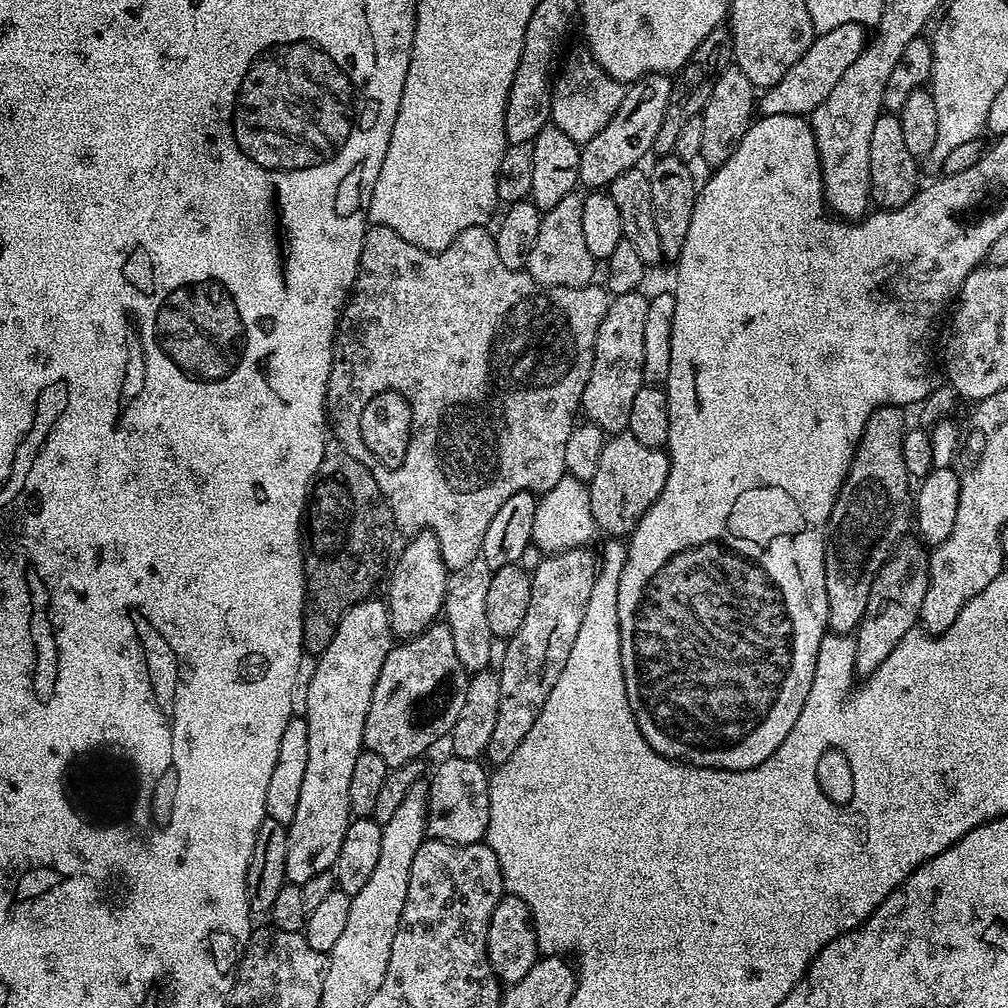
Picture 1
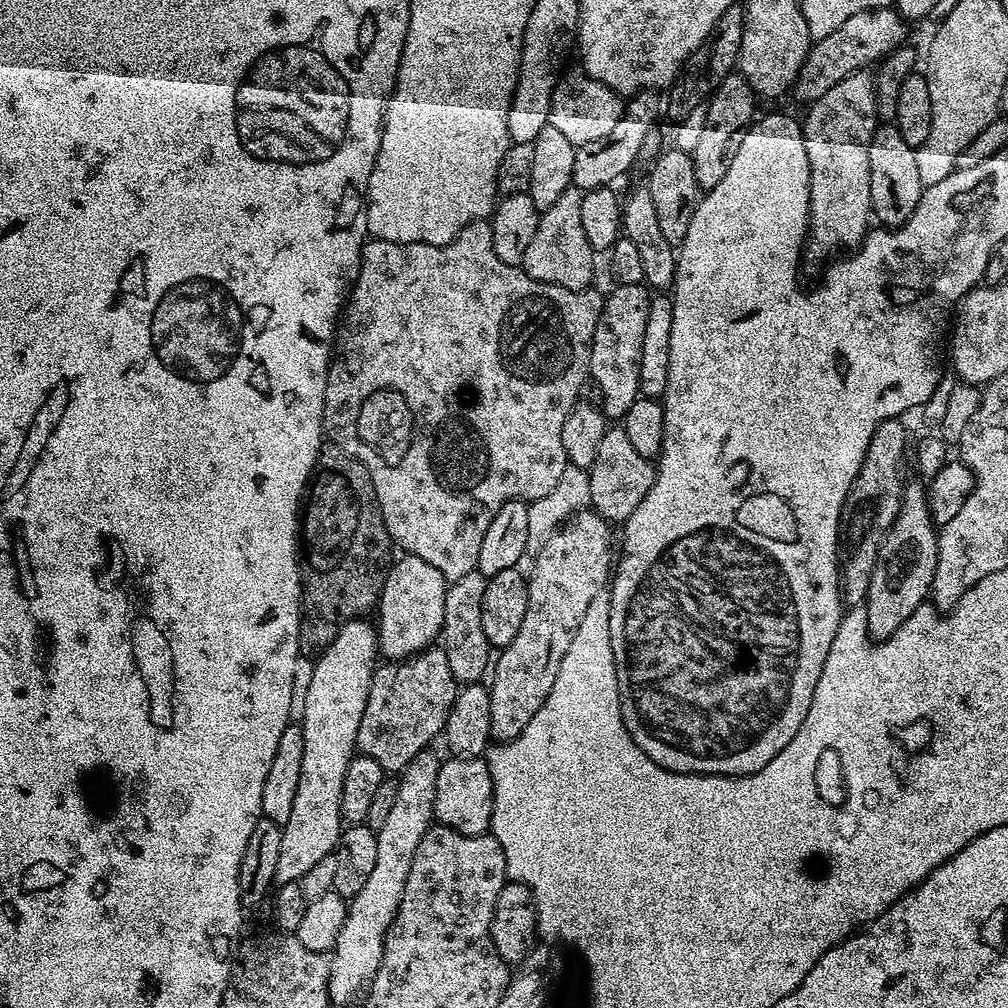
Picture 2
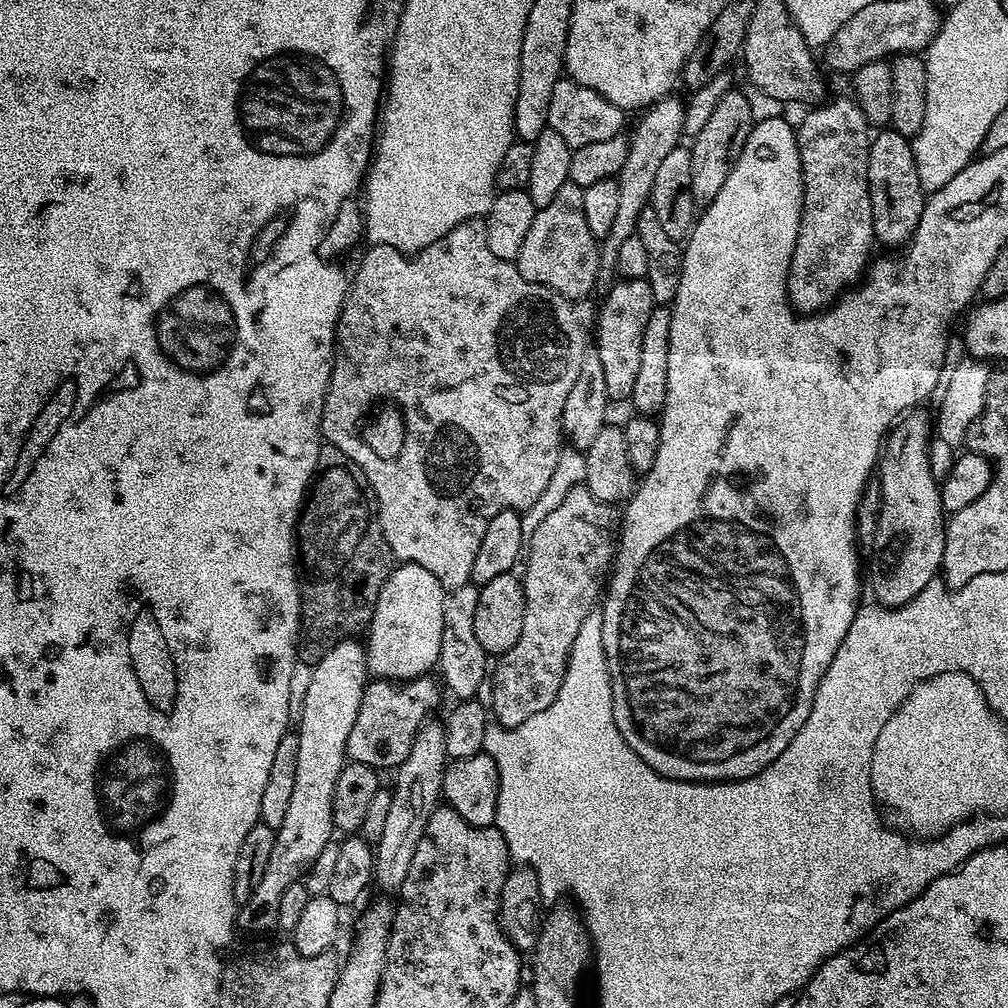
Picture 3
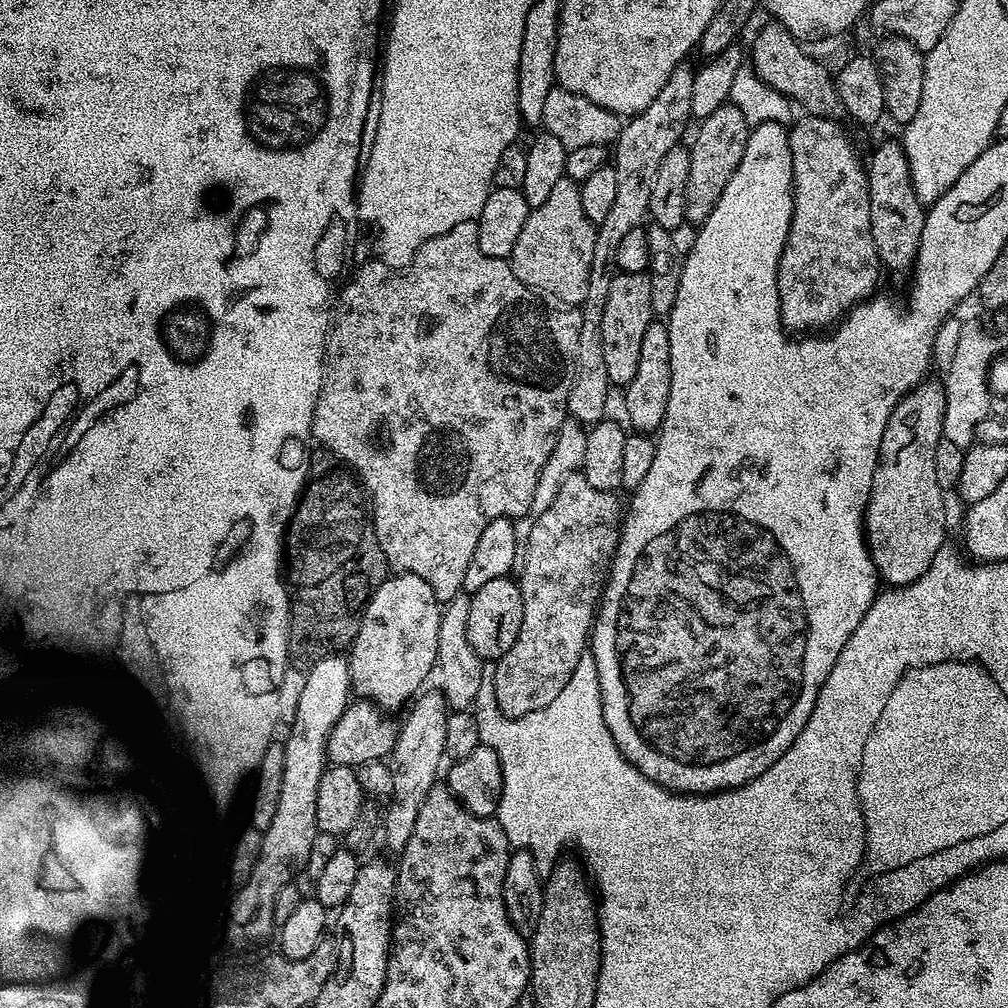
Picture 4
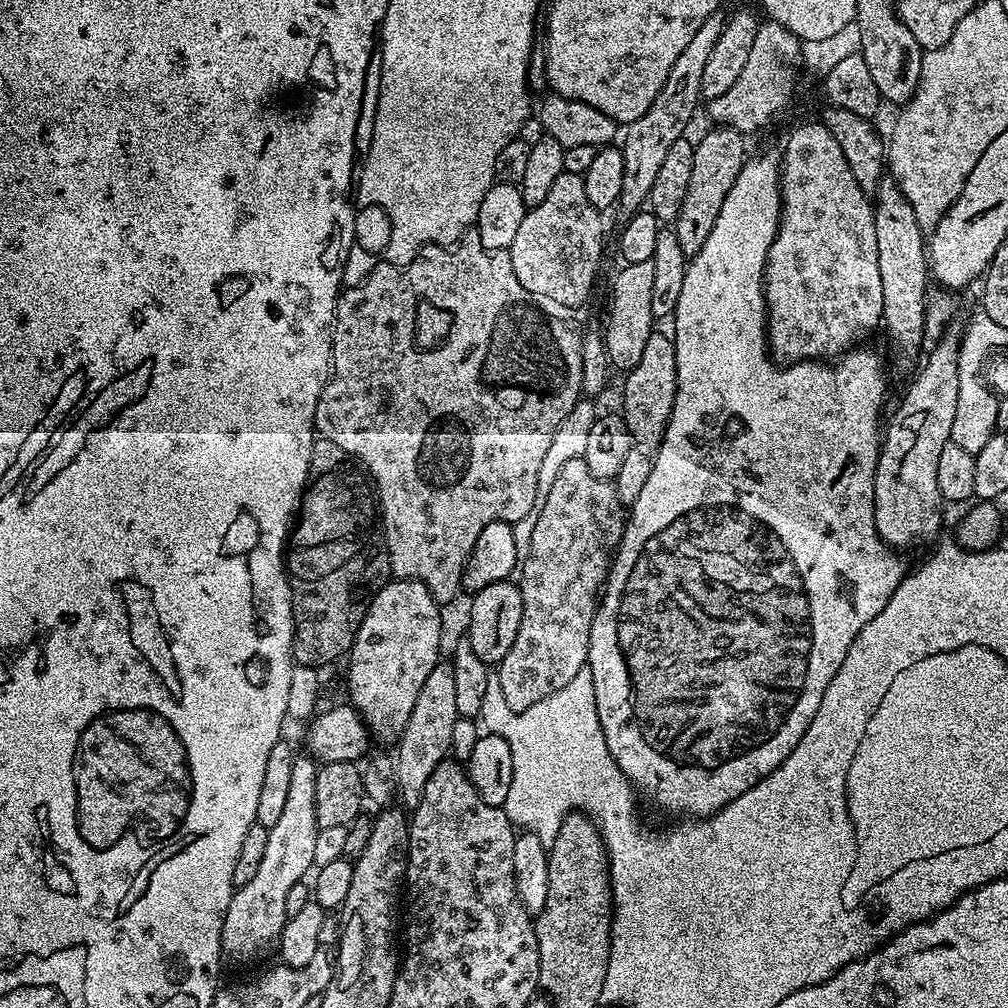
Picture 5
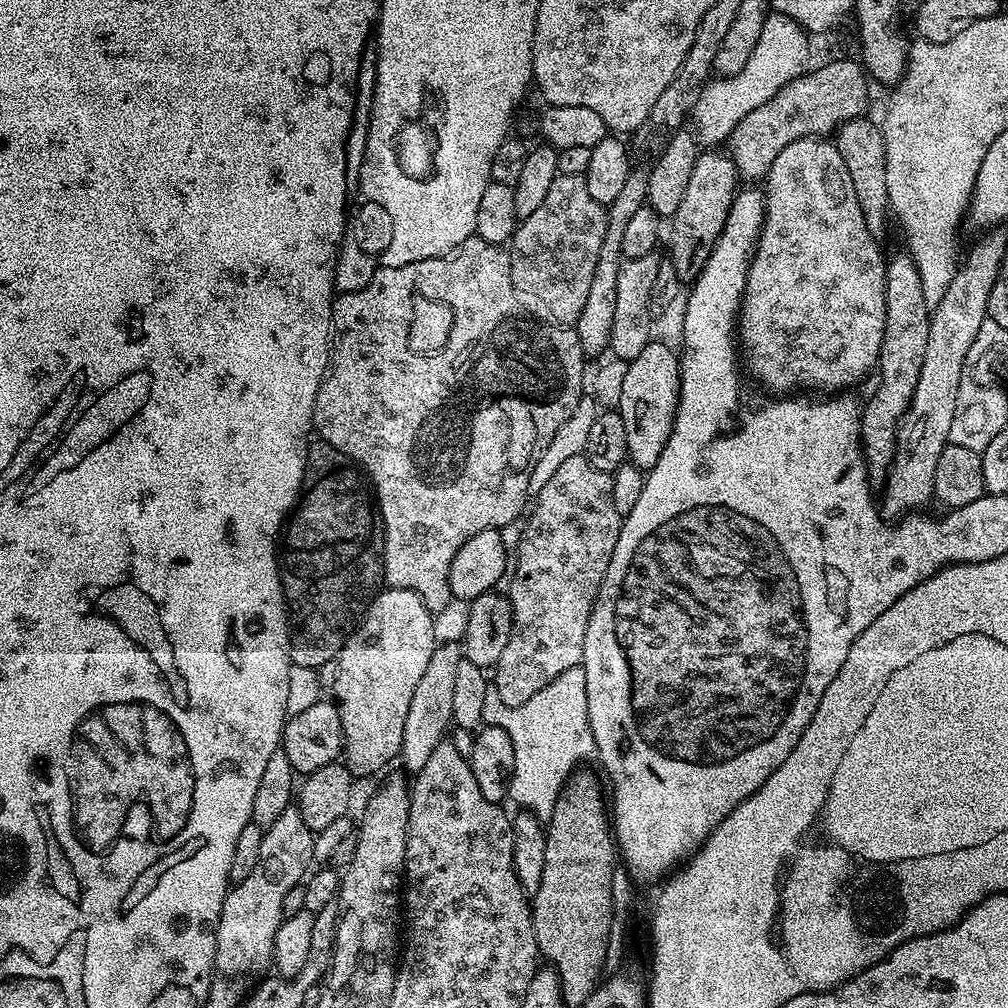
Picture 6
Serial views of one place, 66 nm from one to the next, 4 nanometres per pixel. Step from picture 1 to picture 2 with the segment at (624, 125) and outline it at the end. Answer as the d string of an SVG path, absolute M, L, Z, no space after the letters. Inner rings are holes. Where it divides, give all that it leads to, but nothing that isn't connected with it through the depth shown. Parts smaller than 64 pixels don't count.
M655 91L637 92L625 103L622 118L614 125L614 130L606 134L606 138L597 138L594 142L586 142L586 146L576 149L574 154L574 174L572 182L581 192L598 190L615 185L636 164L636 159L644 152L646 138L653 135L652 127L656 124L656 115L661 115L662 100Z

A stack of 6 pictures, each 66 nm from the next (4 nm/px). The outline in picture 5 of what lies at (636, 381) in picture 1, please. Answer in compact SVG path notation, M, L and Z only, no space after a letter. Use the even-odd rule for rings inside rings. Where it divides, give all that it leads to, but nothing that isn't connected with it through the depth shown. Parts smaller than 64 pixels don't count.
M654 262L624 264L612 280L612 297L608 300L608 325L603 325L602 335L609 365L620 374L627 374L642 359L648 339L654 331L654 317L650 298L654 298Z

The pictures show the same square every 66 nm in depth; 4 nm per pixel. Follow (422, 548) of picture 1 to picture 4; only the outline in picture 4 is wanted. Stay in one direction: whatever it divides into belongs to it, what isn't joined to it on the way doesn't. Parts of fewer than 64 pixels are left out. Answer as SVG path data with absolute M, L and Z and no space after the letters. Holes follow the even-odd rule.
M409 572L389 575L368 601L350 649L355 695L385 710L407 705L425 687L428 675L431 672L433 675L437 667L441 615L442 604L436 599L430 582Z

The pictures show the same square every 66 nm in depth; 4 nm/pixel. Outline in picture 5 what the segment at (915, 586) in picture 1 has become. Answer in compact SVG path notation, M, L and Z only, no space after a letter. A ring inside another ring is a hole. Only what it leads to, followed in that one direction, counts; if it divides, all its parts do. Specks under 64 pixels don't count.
M944 335L931 349L932 353L923 357L918 371L911 377L913 380L909 382L908 389L896 408L896 413L892 416L892 421L889 424L887 421L882 432L880 457L874 474L874 526L889 548L905 550L904 548L912 544L920 544L923 540L930 539L944 520L946 501L938 490L938 460L942 448L951 441L954 413L958 410L960 336L952 335Z

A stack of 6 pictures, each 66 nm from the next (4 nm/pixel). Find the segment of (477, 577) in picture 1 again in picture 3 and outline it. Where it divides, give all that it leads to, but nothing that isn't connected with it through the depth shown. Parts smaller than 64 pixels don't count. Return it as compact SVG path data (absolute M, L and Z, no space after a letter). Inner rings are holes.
M469 582L451 589L444 598L444 629L438 673L443 687L447 691L449 688L456 695L457 701L479 697L480 687L483 684L485 687L490 676L490 657L482 650L478 637L474 635L474 610L478 610L479 593L480 588Z

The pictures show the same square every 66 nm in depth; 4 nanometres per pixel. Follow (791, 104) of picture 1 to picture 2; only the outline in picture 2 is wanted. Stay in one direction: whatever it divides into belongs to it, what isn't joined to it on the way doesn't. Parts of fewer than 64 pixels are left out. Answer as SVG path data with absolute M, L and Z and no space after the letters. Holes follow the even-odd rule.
M895 7L875 8L862 14L854 14L854 18L846 18L834 34L826 34L826 38L815 41L808 49L808 57L798 74L794 85L794 93L800 100L811 102L822 98L830 86L842 82L850 74L871 69L872 63L883 61L885 56L892 55L897 48L905 43L908 28L905 17Z

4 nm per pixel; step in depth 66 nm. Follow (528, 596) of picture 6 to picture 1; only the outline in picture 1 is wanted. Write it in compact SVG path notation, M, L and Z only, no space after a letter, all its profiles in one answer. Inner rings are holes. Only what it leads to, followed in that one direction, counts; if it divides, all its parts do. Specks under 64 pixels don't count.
M581 546L545 555L536 572L534 568L531 573L532 589L526 618L517 632L507 637L505 644L508 645L498 667L498 726L494 726L486 753L487 759L493 760L493 765L503 764L510 754L514 754L514 750L518 750L518 746L522 746L522 738L530 734L534 718L538 718L550 690L554 690L554 682L558 682L558 674L562 674L566 658L570 658L570 650L574 647L574 638L578 638L582 614L586 614L586 602L590 602L590 590L594 590L598 571L597 557L592 557L588 551L587 547Z

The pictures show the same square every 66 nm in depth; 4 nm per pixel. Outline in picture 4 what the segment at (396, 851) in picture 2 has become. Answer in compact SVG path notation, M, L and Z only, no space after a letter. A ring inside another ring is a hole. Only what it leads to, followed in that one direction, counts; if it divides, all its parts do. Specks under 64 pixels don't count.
M439 690L425 691L411 703L408 718L399 727L400 734L390 757L392 764L392 805L384 812L384 844L403 850L414 834L418 812L436 783L440 763L446 760L446 724L450 711L448 700Z

